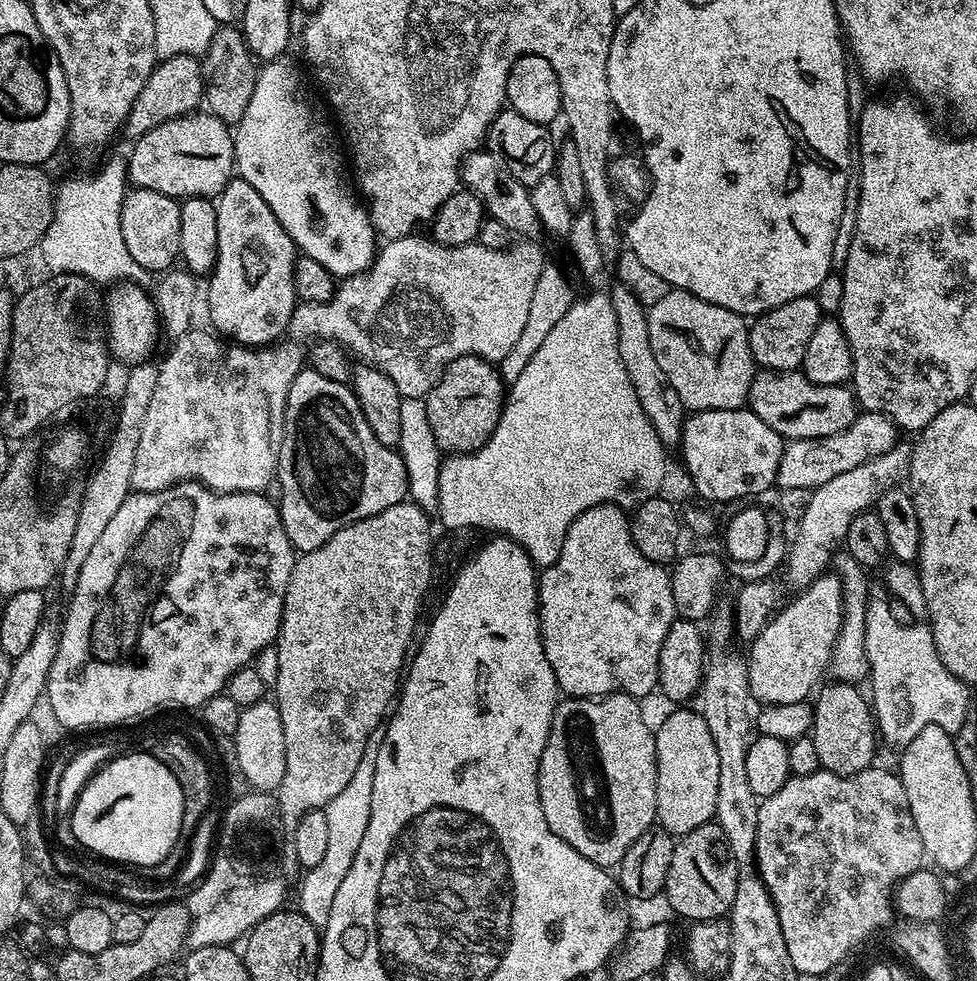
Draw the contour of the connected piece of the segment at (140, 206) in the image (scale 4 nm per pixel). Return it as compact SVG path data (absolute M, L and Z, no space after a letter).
M133 187L124 193L122 202L122 239L126 242L126 250L130 250L130 258L142 266L145 273L163 274L177 263L180 255L180 217L179 199L158 194L158 190L146 190Z

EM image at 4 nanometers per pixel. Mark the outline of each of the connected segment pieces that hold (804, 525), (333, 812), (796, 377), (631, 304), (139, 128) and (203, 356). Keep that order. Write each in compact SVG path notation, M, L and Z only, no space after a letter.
M900 442L886 454L882 454L862 466L854 466L854 470L846 470L846 474L838 474L838 478L830 478L830 482L812 489L810 503L806 505L806 514L802 514L802 518L798 522L797 528L800 529L797 530L796 537L793 538L792 545L788 548L788 580L793 584L793 589L799 590L808 587L817 576L827 569L824 568L827 564L829 567L833 563L834 557L841 551L846 538L846 530L850 530L850 522L854 520L859 512L867 512L875 505L876 498L882 491L880 480L892 479L888 481L899 481L896 479L899 476L901 479L907 473L908 464L911 461L911 447L907 443L904 445L904 442Z
M381 726L370 734L366 742L366 750L362 753L362 762L354 769L354 774L339 794L330 798L323 808L328 824L328 840L324 857L318 866L307 869L300 880L300 904L298 911L310 921L315 928L323 930L326 922L330 922L330 906L334 903L334 893L346 879L346 873L354 862L354 854L358 854L358 845L366 835L366 825L370 823L370 798L374 798L374 762L378 762L378 749L382 746L382 738L386 738L386 727Z
M800 370L757 371L750 386L747 407L785 441L833 436L849 428L858 415L858 405L851 387L843 384L815 384Z
M616 286L611 289L614 314L618 318L618 352L622 354L622 366L626 366L626 374L630 374L630 382L634 382L634 394L638 394L638 402L642 402L642 410L646 410L646 418L650 418L650 426L658 434L665 446L679 445L686 419L686 409L682 398L678 398L675 390L666 382L666 374L658 367L654 358L654 349L650 346L648 333L648 313L645 305L630 294L630 290Z
M195 56L161 59L152 69L150 78L146 86L142 86L138 98L134 98L134 106L130 106L122 125L123 135L135 138L154 130L154 126L162 126L162 122L197 111L204 98L204 75L200 66L201 61Z
M193 326L186 334L175 337L171 341L172 349L165 360L159 361L158 383L150 406L146 410L146 422L142 422L142 438L138 438L138 450L134 454L134 470L130 473L132 492L153 492L166 490L175 484L183 484L185 480L195 480L197 484L205 484L216 492L264 492L268 483L273 483L276 474L276 462L280 458L280 440L284 437L284 407L290 390L290 382L306 364L306 352L296 344L280 346L245 346L229 342L221 338L215 331L207 327Z

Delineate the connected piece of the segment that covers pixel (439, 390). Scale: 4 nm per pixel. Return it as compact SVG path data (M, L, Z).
M480 356L454 358L424 400L426 416L441 453L463 454L481 448L490 438L494 426L498 426L505 395L506 381L500 377L493 361Z

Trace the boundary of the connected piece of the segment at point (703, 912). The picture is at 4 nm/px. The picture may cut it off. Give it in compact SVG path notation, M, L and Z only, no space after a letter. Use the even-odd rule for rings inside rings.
M703 824L698 826L698 830L690 830L690 834L676 840L662 896L668 899L669 906L678 915L685 916L688 922L727 917L732 910L737 886L736 860L730 854L726 834L722 834L719 824Z

